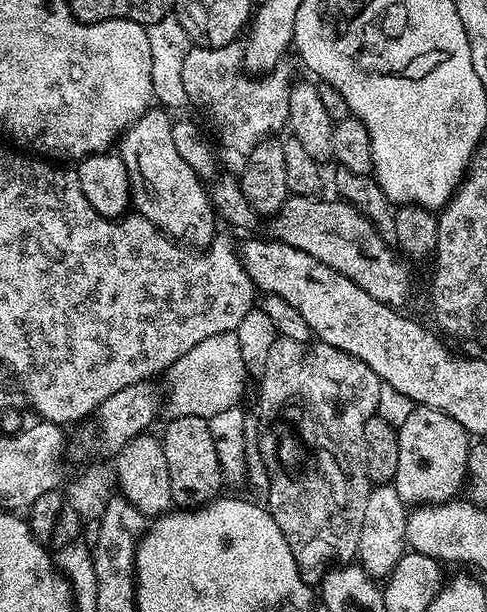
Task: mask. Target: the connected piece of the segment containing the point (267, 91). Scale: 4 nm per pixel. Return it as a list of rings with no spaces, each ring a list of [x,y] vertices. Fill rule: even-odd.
[[[237,42],[229,43],[226,47],[191,46],[190,52],[184,57],[184,93],[191,104],[195,103],[204,114],[210,118],[214,131],[218,134],[217,142],[235,151],[239,157],[245,157],[258,143],[269,140],[273,131],[287,126],[288,97],[292,86],[292,78],[279,65],[273,71],[253,76],[247,73],[242,65],[242,47]]]

